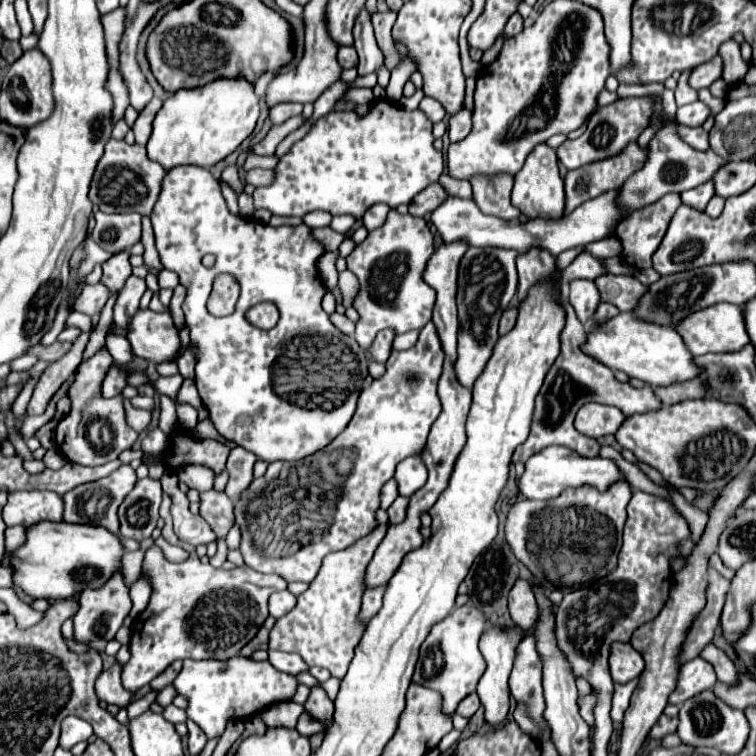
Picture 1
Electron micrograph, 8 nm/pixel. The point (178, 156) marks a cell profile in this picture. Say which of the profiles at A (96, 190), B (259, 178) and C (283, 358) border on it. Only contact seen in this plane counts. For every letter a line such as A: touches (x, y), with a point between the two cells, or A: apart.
A: touches (154, 160)
B: apart
C: touches (189, 164)

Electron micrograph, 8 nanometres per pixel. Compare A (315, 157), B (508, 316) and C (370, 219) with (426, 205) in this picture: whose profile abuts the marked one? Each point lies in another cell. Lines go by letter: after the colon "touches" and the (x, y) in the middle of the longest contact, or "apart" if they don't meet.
A: touches (422, 189)
B: apart
C: apart

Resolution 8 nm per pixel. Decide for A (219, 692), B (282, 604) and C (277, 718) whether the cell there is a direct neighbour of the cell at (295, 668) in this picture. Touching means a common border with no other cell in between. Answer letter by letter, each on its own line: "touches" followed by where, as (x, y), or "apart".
A: touches (280, 669)
B: apart
C: apart

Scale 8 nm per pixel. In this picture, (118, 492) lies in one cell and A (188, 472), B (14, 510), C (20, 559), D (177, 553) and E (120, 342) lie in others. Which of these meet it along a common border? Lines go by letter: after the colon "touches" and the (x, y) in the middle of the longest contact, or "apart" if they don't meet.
A: apart
B: touches (63, 508)
C: touches (91, 525)
D: apart
E: apart

